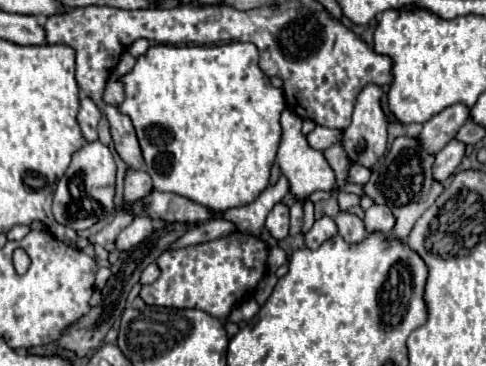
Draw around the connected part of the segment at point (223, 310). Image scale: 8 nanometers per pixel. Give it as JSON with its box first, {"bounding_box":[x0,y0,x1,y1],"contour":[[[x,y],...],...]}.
{"bounding_box":[140,231,268,321],"contour":[[[238,231],[230,233],[228,237],[200,243],[188,249],[164,251],[156,259],[162,271],[160,277],[150,285],[142,285],[140,297],[146,301],[146,305],[202,309],[224,321],[238,303],[254,295],[254,289],[266,271],[266,257],[268,245],[260,237]]]}

